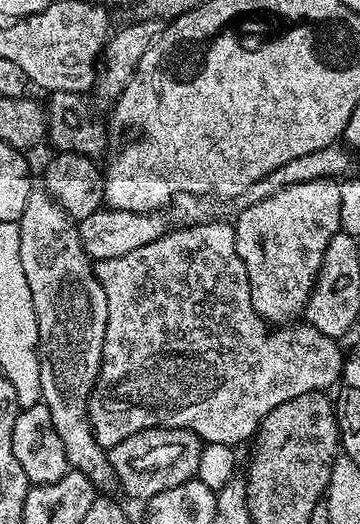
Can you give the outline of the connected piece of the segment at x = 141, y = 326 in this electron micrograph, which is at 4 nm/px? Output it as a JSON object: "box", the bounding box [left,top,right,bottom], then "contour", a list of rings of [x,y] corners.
{"box":[88,221,344,451],"contour":[[[222,221],[206,224],[172,229],[160,239],[144,243],[144,247],[128,251],[128,255],[120,255],[120,259],[104,259],[94,265],[94,274],[100,279],[100,287],[104,287],[104,299],[108,299],[108,327],[104,335],[102,366],[94,390],[88,398],[88,416],[94,438],[107,451],[120,443],[120,439],[128,439],[128,435],[136,435],[145,429],[187,429],[202,438],[203,442],[238,447],[241,446],[241,441],[249,442],[257,434],[258,426],[262,424],[268,411],[280,407],[280,403],[288,403],[288,399],[296,399],[296,395],[330,391],[339,384],[344,364],[344,349],[338,346],[341,344],[305,323],[290,323],[285,327],[275,328],[278,329],[275,333],[269,333],[266,330],[267,322],[252,307],[252,291],[248,275],[244,271],[244,263],[236,251],[233,224],[225,225]]]}

